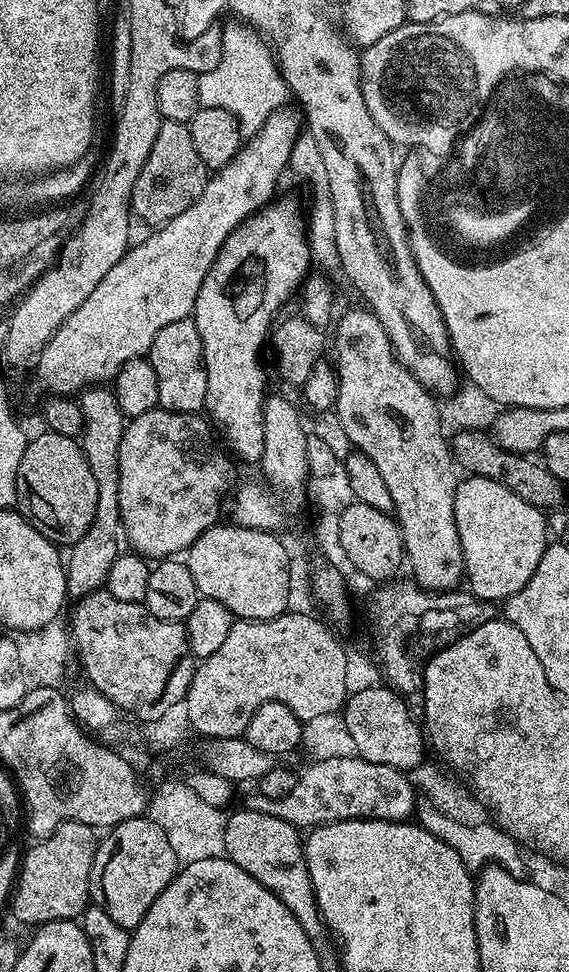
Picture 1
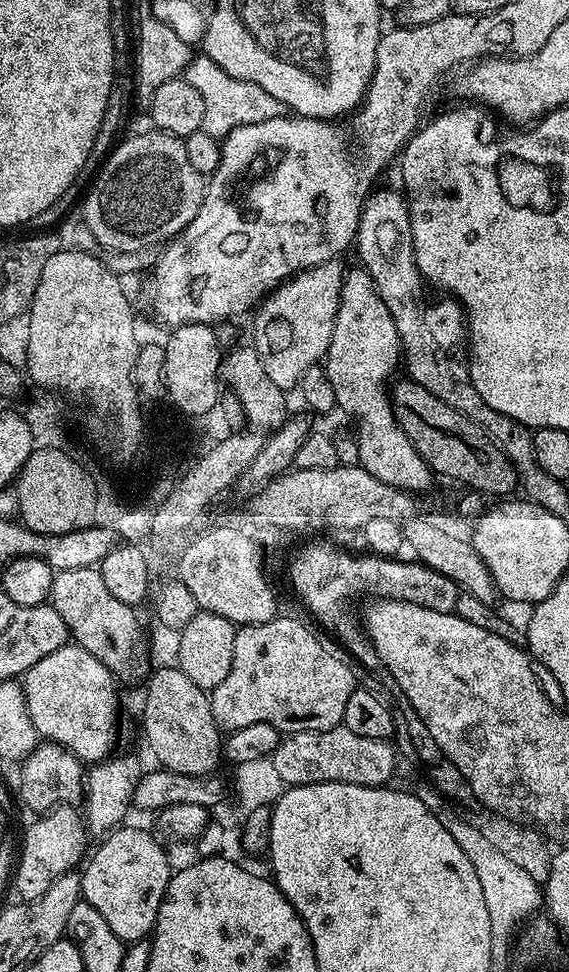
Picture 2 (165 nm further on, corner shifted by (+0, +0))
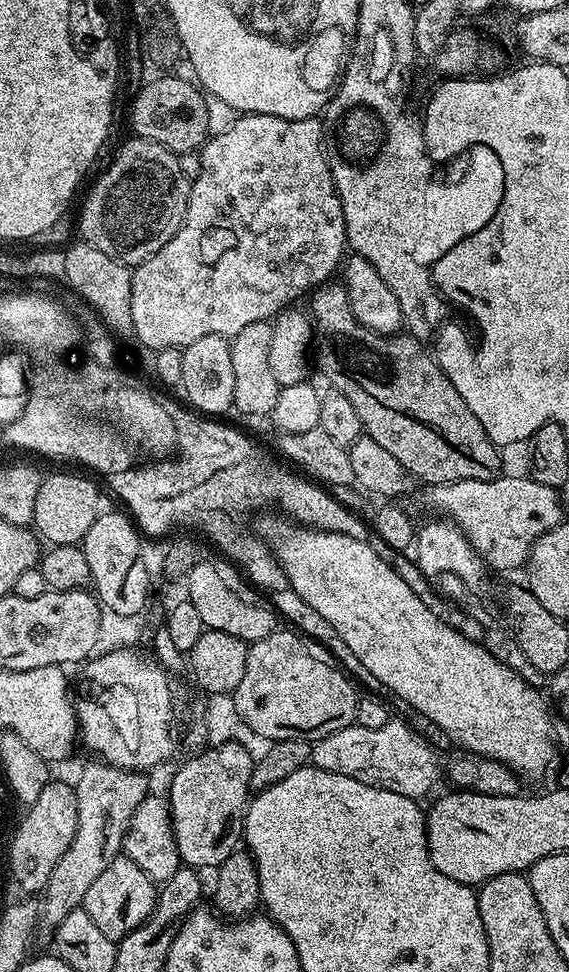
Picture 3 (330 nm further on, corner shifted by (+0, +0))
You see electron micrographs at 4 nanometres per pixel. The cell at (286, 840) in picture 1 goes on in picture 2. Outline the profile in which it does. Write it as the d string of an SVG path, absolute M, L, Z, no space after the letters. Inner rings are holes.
M175 666L160 668L147 677L148 693L144 696L144 713L140 720L144 723L144 740L152 751L155 762L161 768L168 768L178 774L207 777L222 764L222 729L212 713L212 697L207 691L194 686L191 678L186 678L182 670Z

